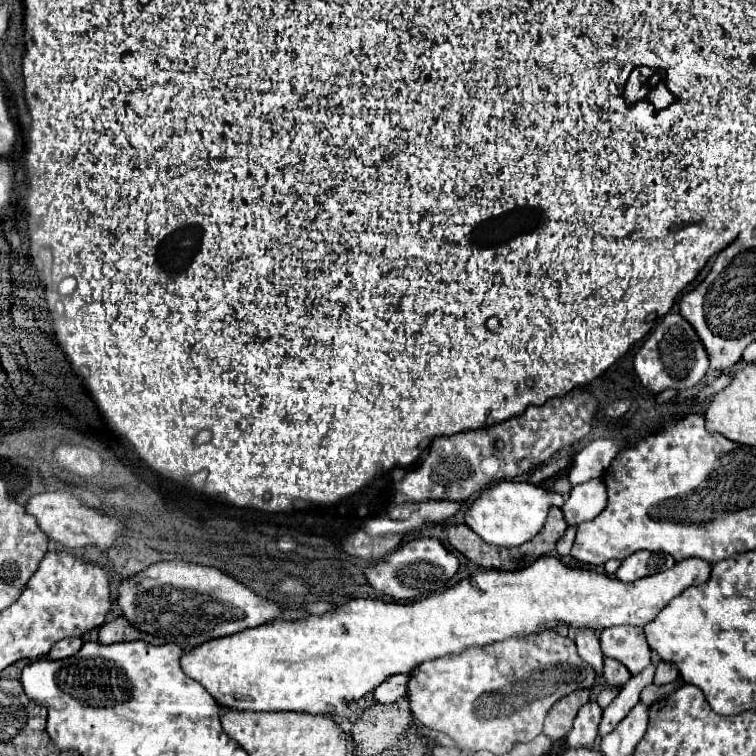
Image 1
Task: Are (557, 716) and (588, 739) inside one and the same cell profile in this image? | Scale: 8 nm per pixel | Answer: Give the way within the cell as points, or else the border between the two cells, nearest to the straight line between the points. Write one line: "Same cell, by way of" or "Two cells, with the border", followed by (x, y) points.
Two cells, with the border (564, 743), (581, 706), (590, 701)

